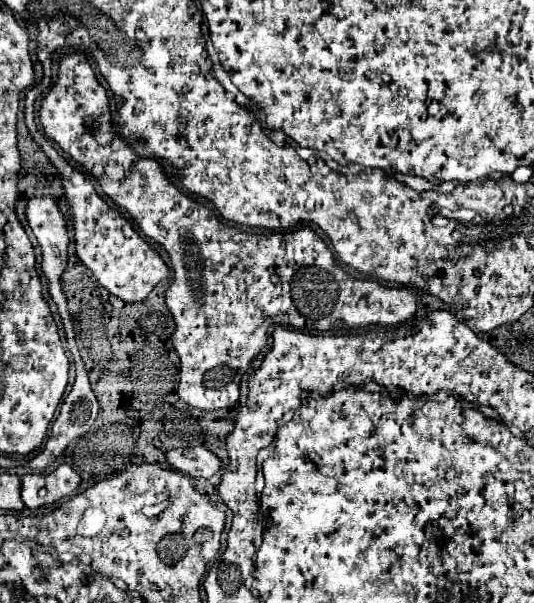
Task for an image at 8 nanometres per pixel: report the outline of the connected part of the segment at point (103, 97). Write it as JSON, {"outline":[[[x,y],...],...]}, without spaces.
{"outline":[[[83,53],[61,57],[59,75],[41,103],[39,121],[45,135],[83,165],[99,181],[105,195],[121,211],[129,213],[149,239],[157,241],[169,253],[173,275],[165,289],[165,301],[175,321],[171,341],[181,359],[177,395],[187,405],[207,411],[231,407],[239,399],[239,381],[243,373],[267,343],[269,325],[289,325],[299,331],[343,331],[367,329],[371,323],[397,325],[415,313],[415,289],[385,287],[371,279],[353,279],[335,263],[333,253],[311,227],[297,227],[291,233],[273,233],[265,237],[219,223],[213,211],[203,203],[189,199],[189,195],[167,177],[159,161],[139,157],[117,133],[111,121],[107,89],[97,81]]]}

